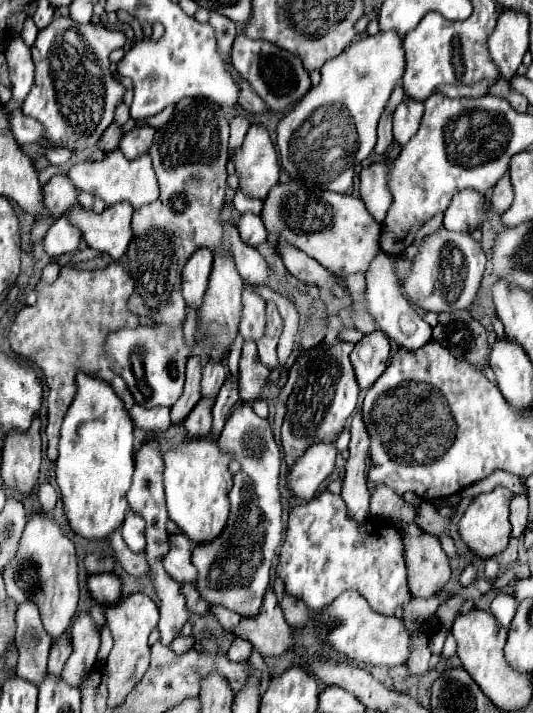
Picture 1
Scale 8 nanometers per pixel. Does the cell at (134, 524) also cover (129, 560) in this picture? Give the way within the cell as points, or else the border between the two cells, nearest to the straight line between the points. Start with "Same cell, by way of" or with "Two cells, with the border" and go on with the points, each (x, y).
Two cells, with the border (120, 529), (124, 543), (126, 543), (126, 545), (132, 551), (134, 551), (134, 553), (145, 552)

